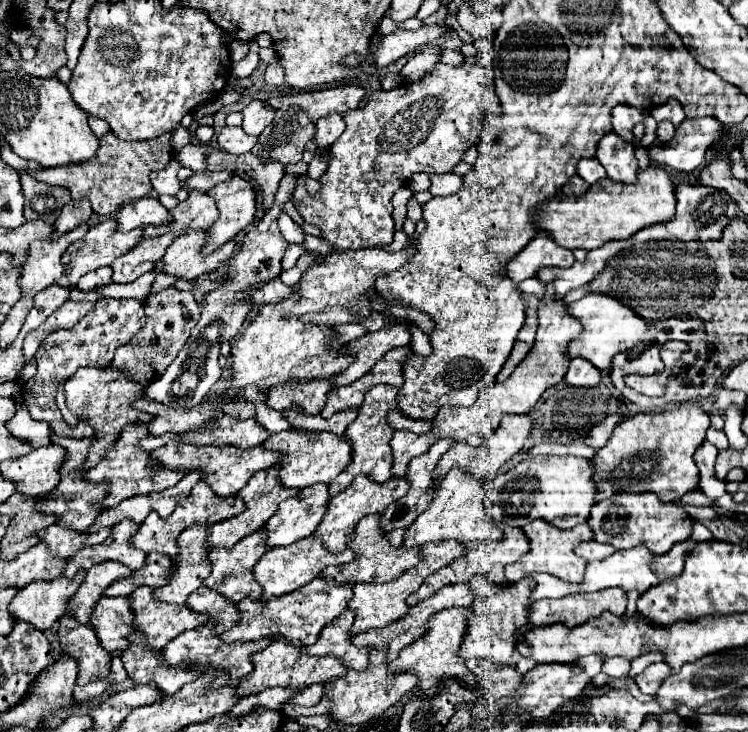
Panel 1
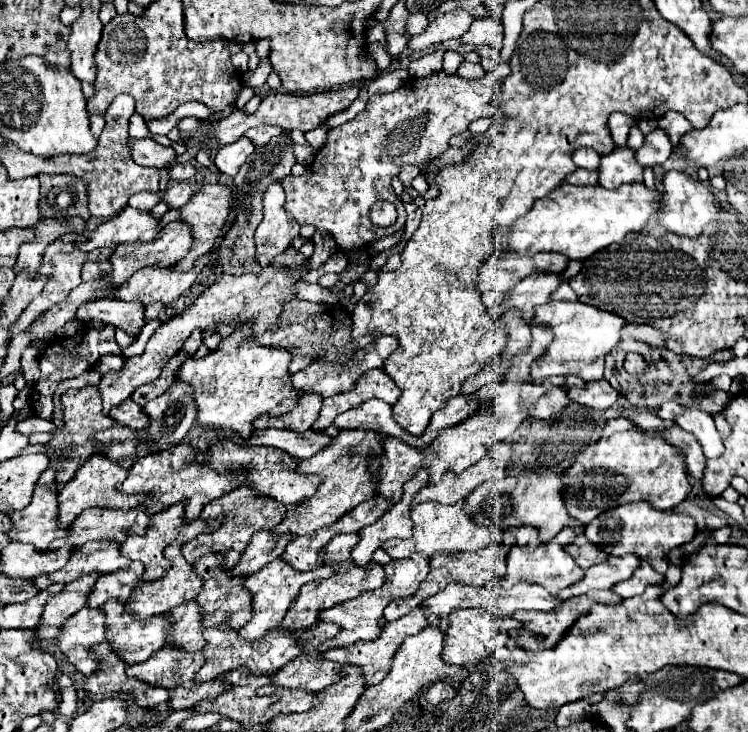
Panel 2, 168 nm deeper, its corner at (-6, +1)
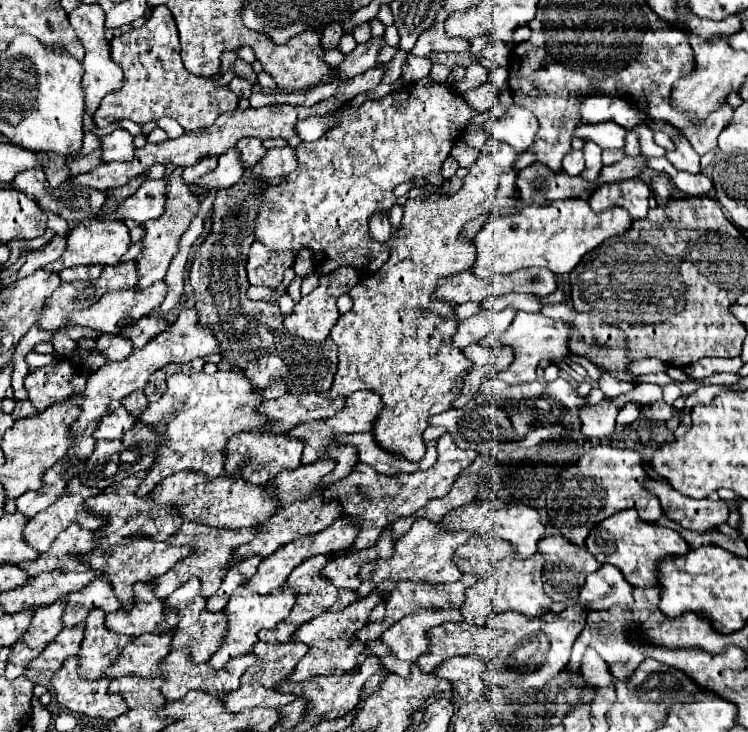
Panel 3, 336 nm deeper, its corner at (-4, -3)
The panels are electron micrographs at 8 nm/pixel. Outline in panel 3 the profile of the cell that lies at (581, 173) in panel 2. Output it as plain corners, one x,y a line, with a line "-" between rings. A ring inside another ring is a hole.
586,141
582,153
585,160
585,169
582,171
582,177
592,181
592,183
596,183
598,175
600,175
600,169
602,169
602,149
598,145
594,145
592,141

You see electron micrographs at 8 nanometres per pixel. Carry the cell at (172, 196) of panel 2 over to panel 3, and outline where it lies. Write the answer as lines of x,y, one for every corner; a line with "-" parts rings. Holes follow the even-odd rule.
158,179
158,181
144,181
142,187
138,189
136,195
128,197
128,201
124,201
116,211
114,217
104,217
108,219
134,219
138,223
144,223
148,219
160,217
162,209
164,209
164,187
166,181

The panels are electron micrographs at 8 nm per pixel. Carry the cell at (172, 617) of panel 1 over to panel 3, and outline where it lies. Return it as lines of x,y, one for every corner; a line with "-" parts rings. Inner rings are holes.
92,609
84,621
84,639
76,655
78,675
86,681
98,679
112,665
112,661
122,653
128,641
132,639
110,633
106,629
102,609

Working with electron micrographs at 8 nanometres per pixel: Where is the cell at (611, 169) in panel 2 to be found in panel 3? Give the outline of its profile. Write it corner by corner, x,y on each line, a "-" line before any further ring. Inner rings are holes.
628,179
628,181
598,187
588,201
594,211
610,209
612,205
622,205
630,213
630,217
636,221
646,217
648,197
650,197
648,185
644,185
640,179

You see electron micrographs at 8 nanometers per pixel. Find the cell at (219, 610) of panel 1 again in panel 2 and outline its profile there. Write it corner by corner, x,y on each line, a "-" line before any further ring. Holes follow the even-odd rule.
186,601
184,605
178,605
170,611
174,629
172,629
172,645
184,647
186,651
200,651
204,649
204,637
200,625
200,609
196,601

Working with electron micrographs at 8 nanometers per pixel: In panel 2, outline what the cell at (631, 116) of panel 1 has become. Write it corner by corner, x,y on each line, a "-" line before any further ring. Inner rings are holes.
612,113
610,115
608,127
610,127
612,139
614,139
616,145
626,145
626,139
628,139
628,133
630,133
632,125
636,125
636,119
628,117
626,113

